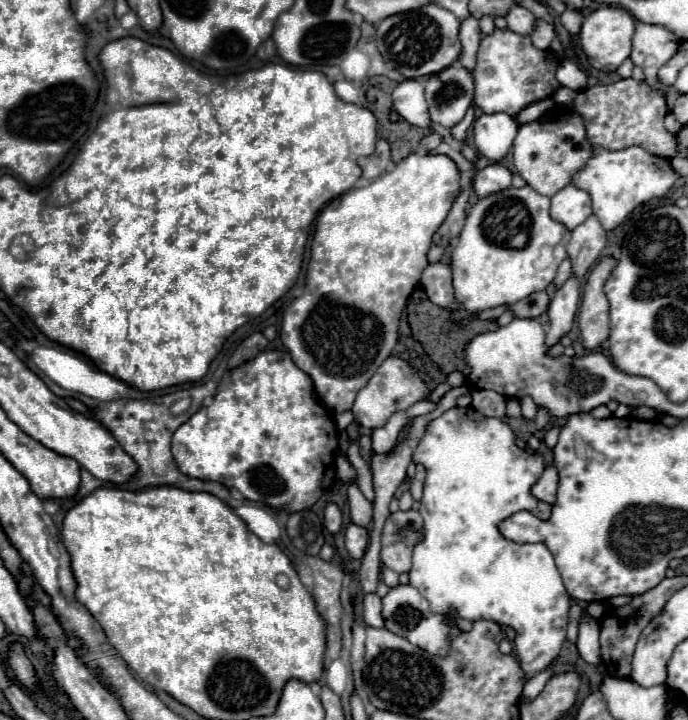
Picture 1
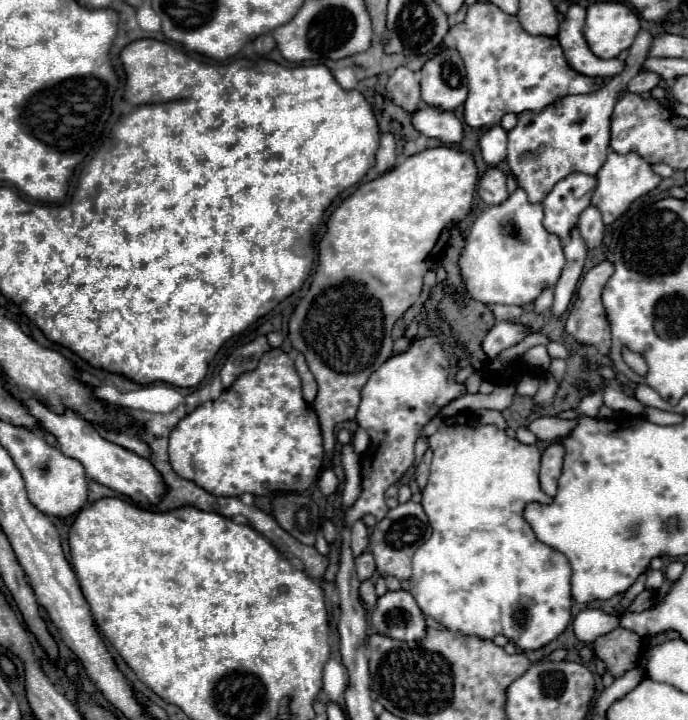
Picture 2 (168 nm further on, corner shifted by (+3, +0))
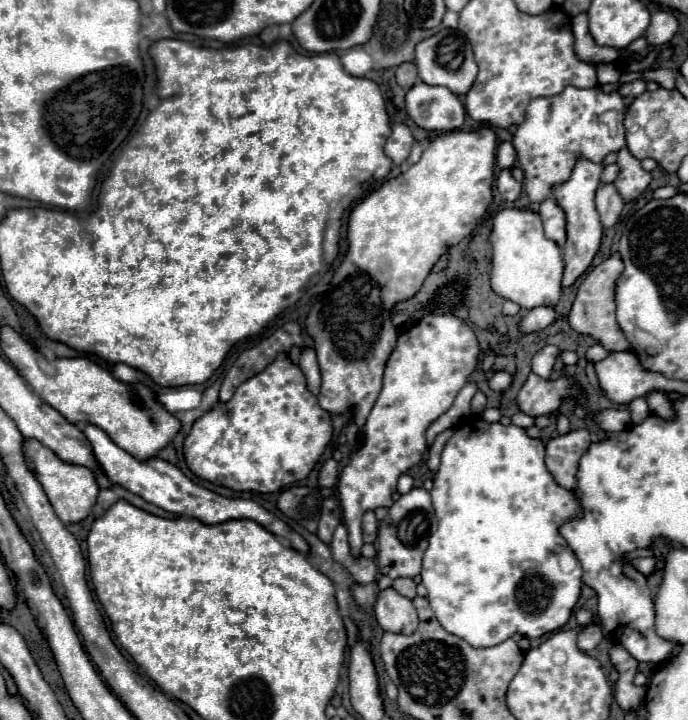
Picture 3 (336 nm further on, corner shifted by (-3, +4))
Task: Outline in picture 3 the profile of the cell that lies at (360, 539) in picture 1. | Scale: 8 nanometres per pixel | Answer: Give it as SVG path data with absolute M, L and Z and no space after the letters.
M366 512L362 520L362 532L364 532L364 542L374 542L378 534L378 520L374 512Z

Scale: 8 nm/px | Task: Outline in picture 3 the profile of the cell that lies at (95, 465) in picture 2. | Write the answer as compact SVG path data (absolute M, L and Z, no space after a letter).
M88 424L84 428L86 438L92 442L94 448L94 456L100 464L100 468L106 472L106 476L114 482L124 486L126 490L142 496L146 502L156 504L160 508L164 508L166 512L172 514L180 514L180 516L188 516L188 518L196 518L204 524L222 524L226 520L234 520L234 518L250 518L254 522L258 522L260 526L264 526L268 532L282 536L290 542L290 546L294 550L298 550L300 554L308 554L308 542L304 542L304 538L294 532L284 520L280 520L276 514L268 512L264 506L260 506L254 500L244 500L244 498L224 498L212 490L206 490L202 486L198 486L196 482L192 482L178 466L162 460L162 458L152 458L148 462L140 462L136 460L132 454L128 454L126 450L122 450L116 442L112 442L112 438L100 430L98 426Z

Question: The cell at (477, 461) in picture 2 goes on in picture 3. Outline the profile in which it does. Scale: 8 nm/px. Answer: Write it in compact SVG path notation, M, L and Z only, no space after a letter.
M482 420L458 426L446 442L442 462L432 488L438 530L422 562L422 584L428 590L430 606L438 622L450 634L466 640L474 648L488 648L514 634L540 638L562 628L580 598L582 566L564 542L560 526L582 514L574 492L556 484L544 466L544 442L530 438L520 426L486 424Z

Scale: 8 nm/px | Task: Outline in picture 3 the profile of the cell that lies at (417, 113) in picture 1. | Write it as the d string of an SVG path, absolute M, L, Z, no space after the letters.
M404 62L396 68L396 80L402 88L410 88L414 86L416 82L420 82L420 76L418 76L418 70L412 62Z

